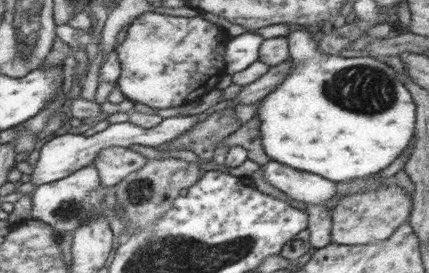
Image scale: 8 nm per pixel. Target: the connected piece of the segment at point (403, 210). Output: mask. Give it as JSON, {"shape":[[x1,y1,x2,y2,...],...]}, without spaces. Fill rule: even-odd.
{"shape":[[395,182,388,187,380,187,374,191,362,191,344,197,339,206,331,212,332,243,338,245,366,245,370,242,379,242,389,238,402,224,409,221,412,213,412,199,404,188]]}

